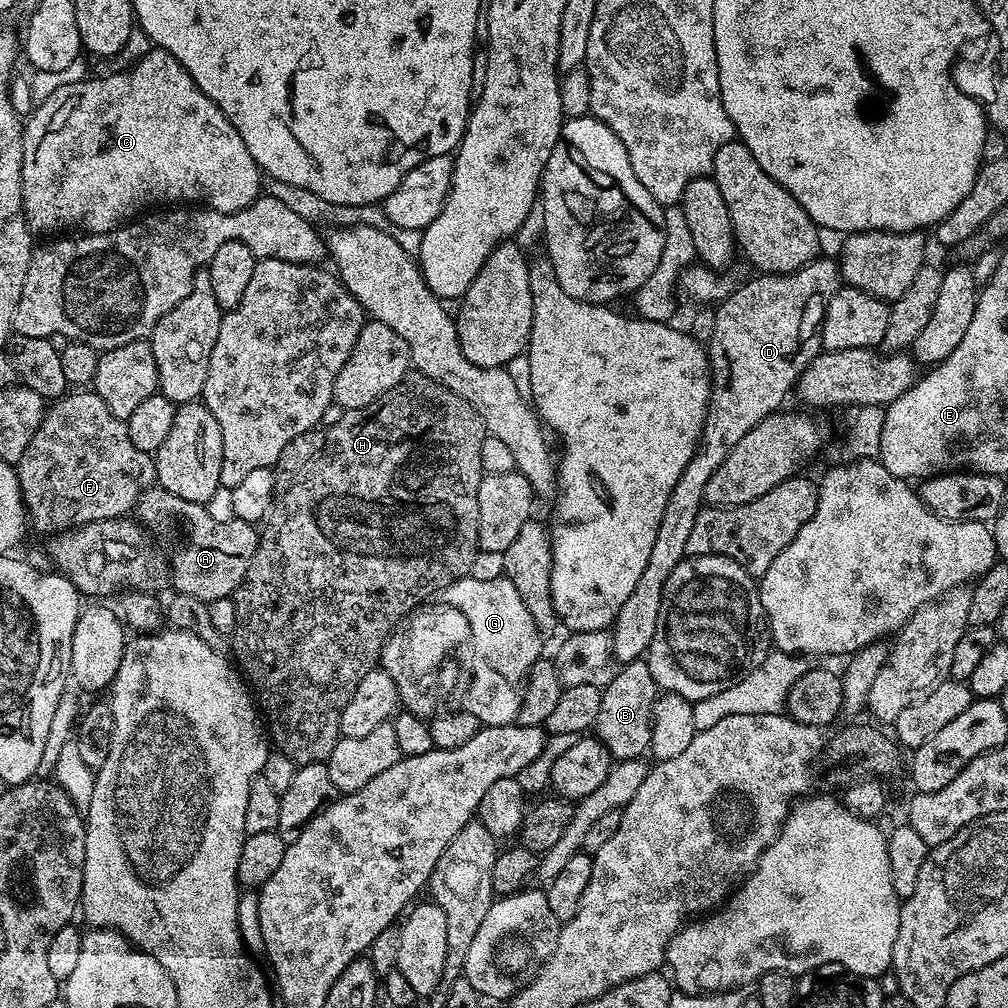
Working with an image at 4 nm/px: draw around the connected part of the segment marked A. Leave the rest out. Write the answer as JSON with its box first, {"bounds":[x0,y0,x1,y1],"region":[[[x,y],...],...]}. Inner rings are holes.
{"bounds":[134,486,258,602],"region":[[[159,486],[150,487],[141,494],[134,509],[134,516],[140,527],[163,545],[162,552],[170,569],[170,584],[173,584],[176,592],[190,594],[190,598],[207,602],[232,596],[240,587],[256,553],[258,532],[253,525],[237,519],[218,522],[210,516],[205,505],[186,502],[186,498],[178,498],[178,494],[170,494],[170,490]]]}

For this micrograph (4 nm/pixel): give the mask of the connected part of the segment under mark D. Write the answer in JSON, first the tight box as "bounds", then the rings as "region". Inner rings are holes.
{"bounds":[610,258,842,665],"region":[[[817,258],[811,260],[804,268],[799,268],[796,272],[787,274],[756,274],[756,277],[754,277],[749,284],[741,283],[736,291],[731,292],[725,300],[721,300],[715,305],[717,318],[715,319],[713,337],[706,343],[708,365],[712,367],[712,393],[708,399],[708,413],[706,414],[704,425],[702,426],[700,445],[696,448],[694,458],[690,458],[686,470],[682,470],[682,478],[678,478],[674,490],[670,490],[670,498],[666,502],[666,514],[658,526],[658,534],[654,538],[654,550],[650,550],[650,559],[646,561],[646,570],[642,570],[642,578],[638,578],[638,586],[634,586],[634,594],[630,594],[630,598],[626,598],[626,603],[623,604],[622,610],[618,610],[618,614],[616,615],[616,623],[613,624],[610,629],[610,635],[612,637],[612,655],[621,665],[626,665],[641,659],[652,644],[652,639],[654,638],[656,627],[658,626],[658,614],[660,613],[660,607],[662,606],[662,590],[666,590],[666,578],[670,578],[670,574],[674,574],[674,566],[678,566],[678,562],[685,559],[686,553],[684,547],[690,538],[690,530],[694,527],[694,518],[698,518],[700,509],[705,507],[704,491],[706,490],[706,482],[710,482],[710,477],[714,475],[714,470],[718,470],[718,466],[722,466],[722,462],[726,462],[726,454],[730,454],[730,450],[734,446],[738,446],[739,440],[742,439],[745,434],[750,434],[750,430],[754,430],[754,426],[758,426],[758,422],[762,422],[762,418],[771,416],[774,412],[781,411],[783,404],[780,403],[787,398],[788,392],[790,396],[800,375],[804,373],[805,368],[808,367],[808,364],[812,359],[822,351],[820,326],[824,322],[824,311],[828,305],[829,298],[842,286],[842,277],[837,261],[835,259],[824,259],[825,258]]]}

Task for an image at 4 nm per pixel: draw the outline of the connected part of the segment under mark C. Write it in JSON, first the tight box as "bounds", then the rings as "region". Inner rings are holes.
{"bounds":[22,47,262,234],"region":[[[153,47],[151,51],[152,53],[149,56],[142,57],[129,72],[112,72],[109,76],[96,76],[93,80],[81,78],[72,84],[62,86],[62,90],[54,90],[54,94],[50,94],[50,98],[46,98],[46,102],[35,109],[36,113],[29,120],[27,117],[24,124],[24,153],[22,154],[22,198],[24,199],[24,217],[28,219],[29,229],[33,233],[56,232],[59,228],[80,228],[76,230],[83,230],[88,234],[93,232],[111,232],[112,229],[119,228],[125,222],[131,221],[137,214],[148,210],[143,210],[143,208],[148,208],[151,204],[164,204],[167,200],[176,200],[172,202],[199,202],[201,205],[214,209],[215,212],[237,212],[243,208],[249,208],[255,202],[256,197],[261,195],[260,180],[262,181],[262,173],[260,167],[254,162],[254,158],[250,158],[250,150],[246,150],[246,142],[242,142],[242,134],[238,134],[238,130],[234,130],[234,126],[226,118],[226,114],[222,114],[222,110],[218,110],[218,106],[199,88],[194,82],[194,78],[190,78],[190,74],[180,65],[178,58],[174,58],[168,52],[164,52],[158,47]]]}

